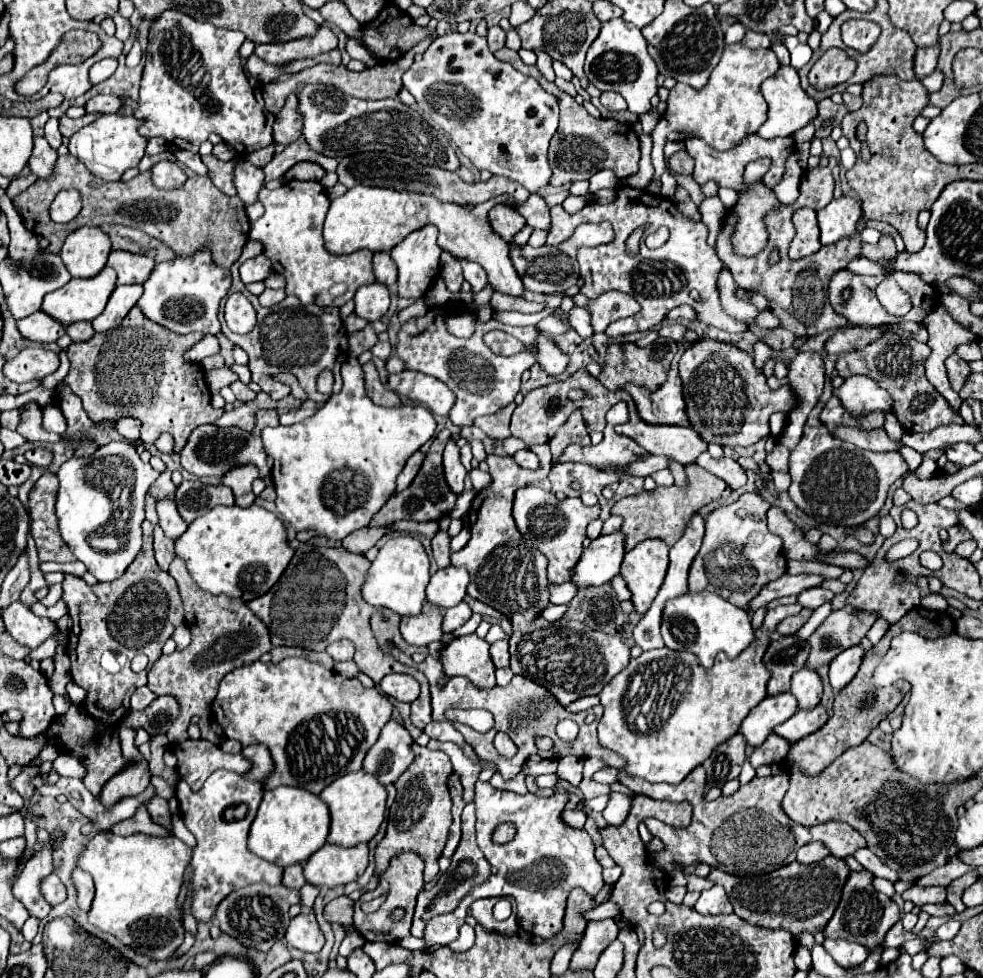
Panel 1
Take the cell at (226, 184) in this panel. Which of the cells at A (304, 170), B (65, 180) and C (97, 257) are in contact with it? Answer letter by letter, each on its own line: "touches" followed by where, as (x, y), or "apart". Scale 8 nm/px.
A: apart
B: touches (217, 188)
C: apart

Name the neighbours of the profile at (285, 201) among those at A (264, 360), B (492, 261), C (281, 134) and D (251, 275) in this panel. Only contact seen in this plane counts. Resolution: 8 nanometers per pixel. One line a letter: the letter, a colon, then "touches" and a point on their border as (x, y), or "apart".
A: touches (310, 303)
B: touches (324, 240)
C: apart
D: touches (269, 260)

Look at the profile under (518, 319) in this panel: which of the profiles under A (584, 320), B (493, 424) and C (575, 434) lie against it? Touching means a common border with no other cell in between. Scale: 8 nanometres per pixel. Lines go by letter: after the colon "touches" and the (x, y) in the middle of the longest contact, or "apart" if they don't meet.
A: apart
B: apart
C: apart

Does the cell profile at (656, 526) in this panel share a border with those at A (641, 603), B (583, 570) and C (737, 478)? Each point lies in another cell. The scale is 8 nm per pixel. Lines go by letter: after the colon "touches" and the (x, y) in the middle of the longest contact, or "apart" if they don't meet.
A: touches (649, 539)
B: touches (625, 539)
C: touches (714, 475)

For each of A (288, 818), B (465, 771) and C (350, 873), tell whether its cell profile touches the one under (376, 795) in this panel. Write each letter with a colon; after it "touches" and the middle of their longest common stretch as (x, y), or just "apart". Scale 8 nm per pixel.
A: touches (329, 815)
B: apart
C: touches (345, 845)

